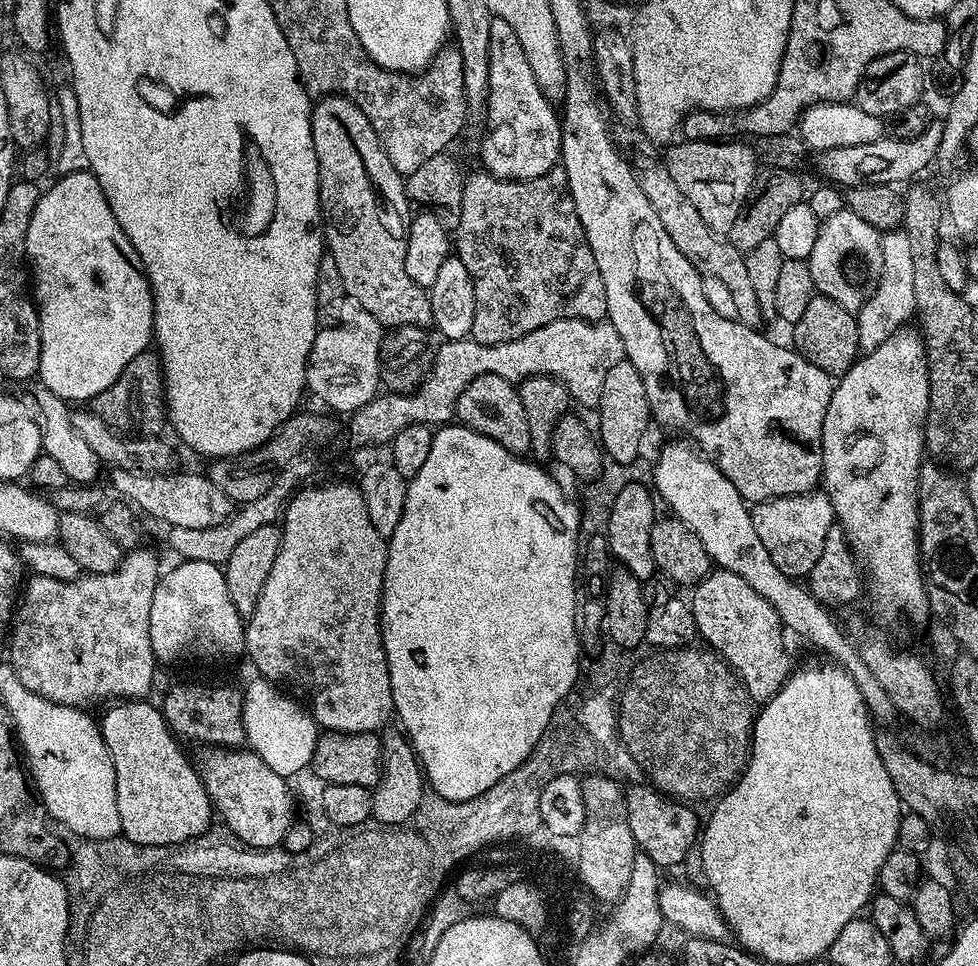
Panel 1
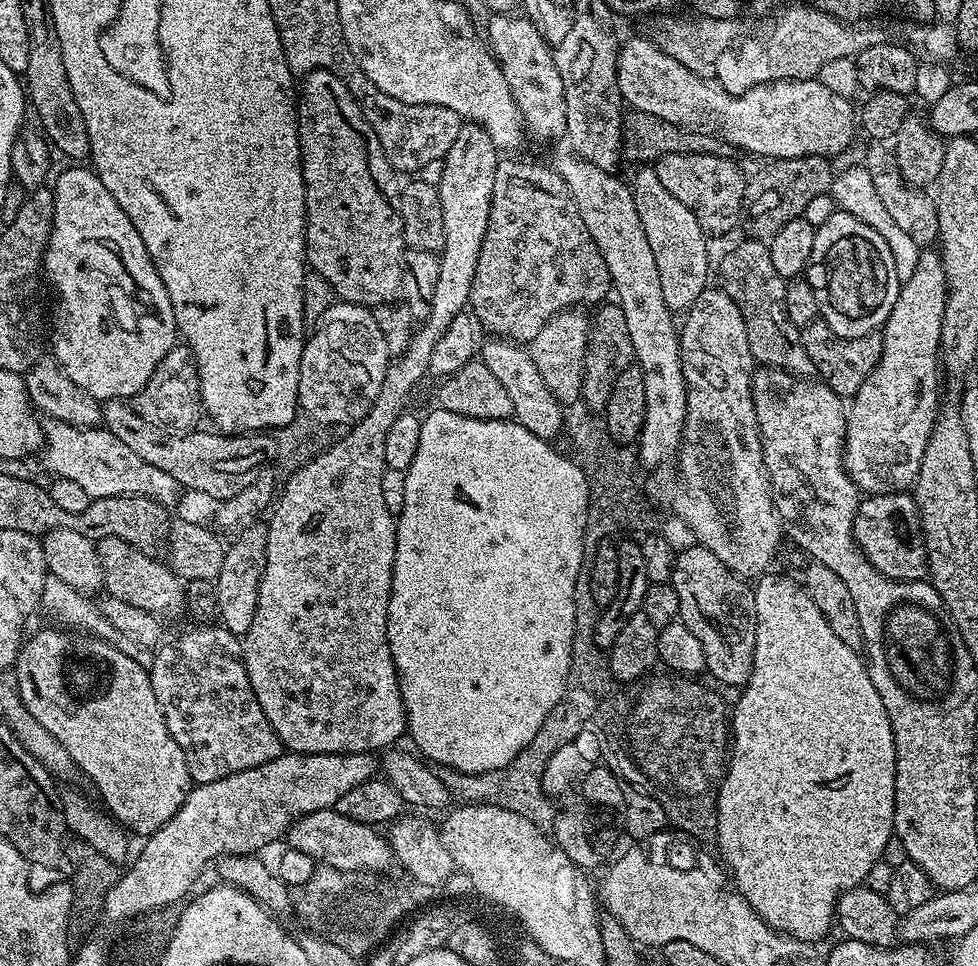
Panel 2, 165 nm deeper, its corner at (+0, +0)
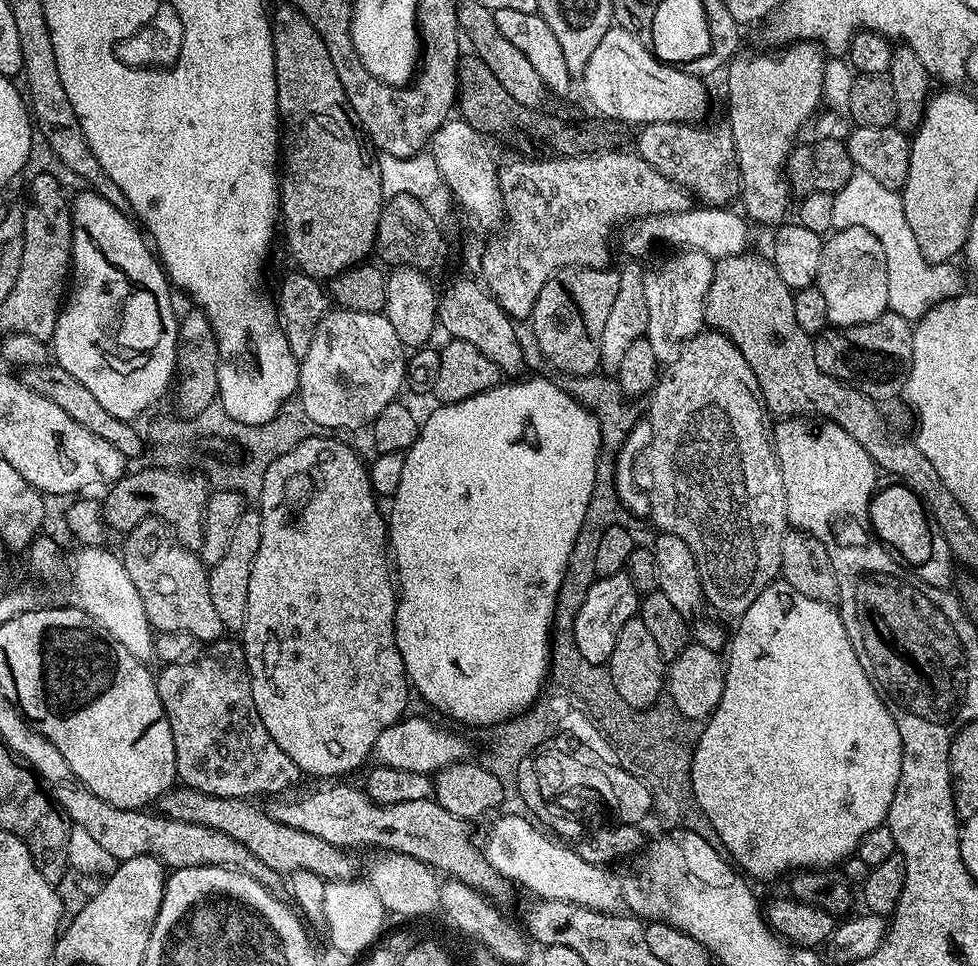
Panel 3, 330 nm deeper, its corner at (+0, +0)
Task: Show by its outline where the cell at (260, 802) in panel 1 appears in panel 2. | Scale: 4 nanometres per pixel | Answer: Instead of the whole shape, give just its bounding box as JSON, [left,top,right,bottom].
[286,808,395,873]

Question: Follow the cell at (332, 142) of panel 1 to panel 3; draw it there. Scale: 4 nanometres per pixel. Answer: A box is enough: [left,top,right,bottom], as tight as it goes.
[270,3,386,282]

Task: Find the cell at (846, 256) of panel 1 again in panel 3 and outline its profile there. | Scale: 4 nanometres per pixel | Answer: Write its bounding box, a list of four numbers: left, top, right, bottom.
[815,228,889,328]

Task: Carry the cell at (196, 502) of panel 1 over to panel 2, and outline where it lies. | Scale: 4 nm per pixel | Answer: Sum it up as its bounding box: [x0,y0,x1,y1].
[42,420,180,506]

